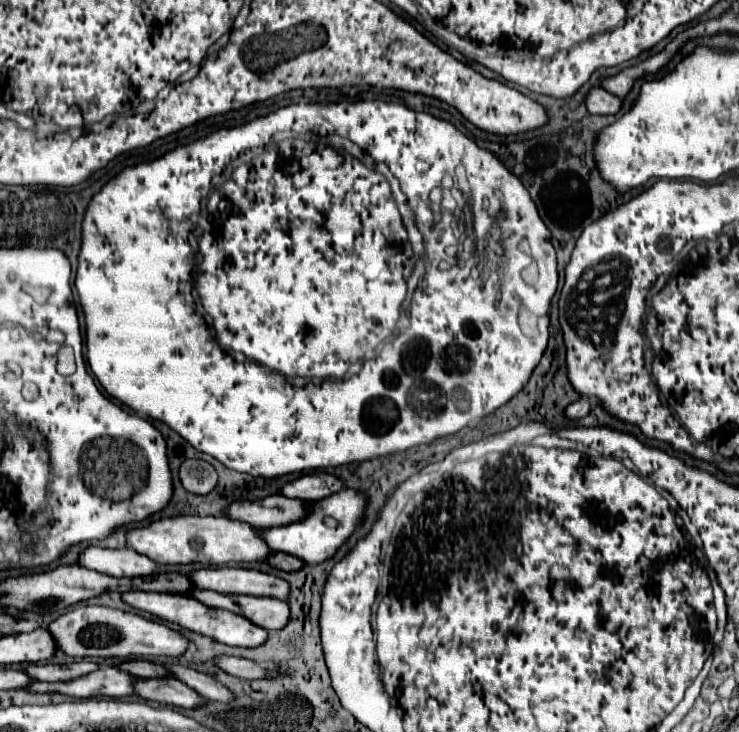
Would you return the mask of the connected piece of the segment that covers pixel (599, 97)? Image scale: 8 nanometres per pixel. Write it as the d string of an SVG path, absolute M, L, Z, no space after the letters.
M593 88L587 96L587 110L591 114L617 114L623 104L623 98L609 94L603 88Z

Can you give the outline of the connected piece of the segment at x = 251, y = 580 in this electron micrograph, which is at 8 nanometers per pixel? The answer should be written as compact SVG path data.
M203 568L191 580L201 590L215 590L223 594L249 594L289 600L289 582L267 572L249 568Z

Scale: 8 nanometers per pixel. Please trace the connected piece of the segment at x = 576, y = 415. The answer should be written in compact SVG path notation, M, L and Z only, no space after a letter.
M579 398L577 402L573 402L573 404L569 404L567 408L565 408L565 416L569 418L569 420L579 420L579 418L585 418L587 414L589 414L589 400L587 398Z

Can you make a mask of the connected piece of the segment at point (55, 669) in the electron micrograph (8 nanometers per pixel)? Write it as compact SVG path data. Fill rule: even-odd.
M69 662L69 664L33 664L27 668L27 674L43 682L69 682L79 676L87 676L97 670L95 662Z

